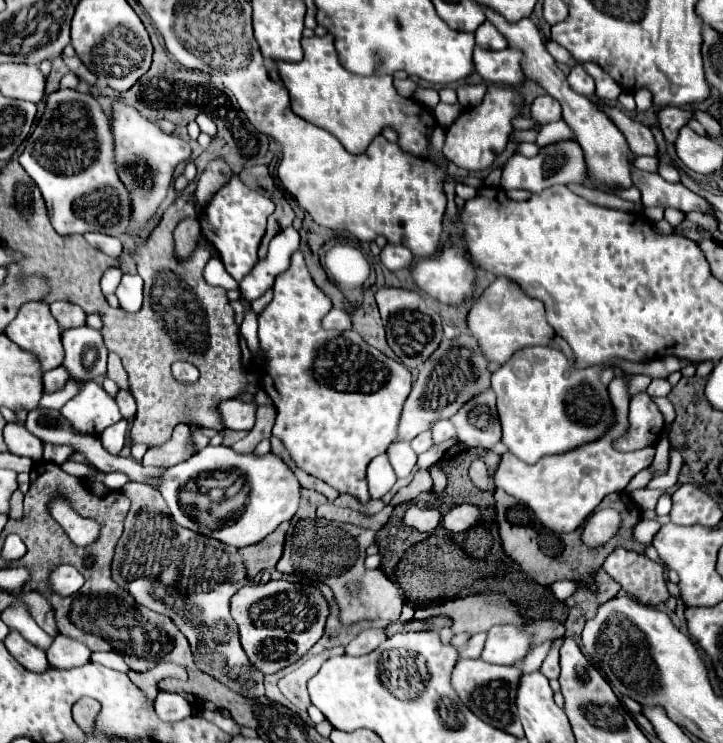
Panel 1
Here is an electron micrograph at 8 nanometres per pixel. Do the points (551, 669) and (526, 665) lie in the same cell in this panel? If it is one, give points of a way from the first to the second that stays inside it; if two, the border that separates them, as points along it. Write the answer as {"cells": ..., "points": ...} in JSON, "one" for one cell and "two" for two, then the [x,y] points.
{"cells":"two","points":[[540,671],[541,666],[545,661],[545,658],[551,651],[552,645],[554,645],[554,643],[559,638]]}

